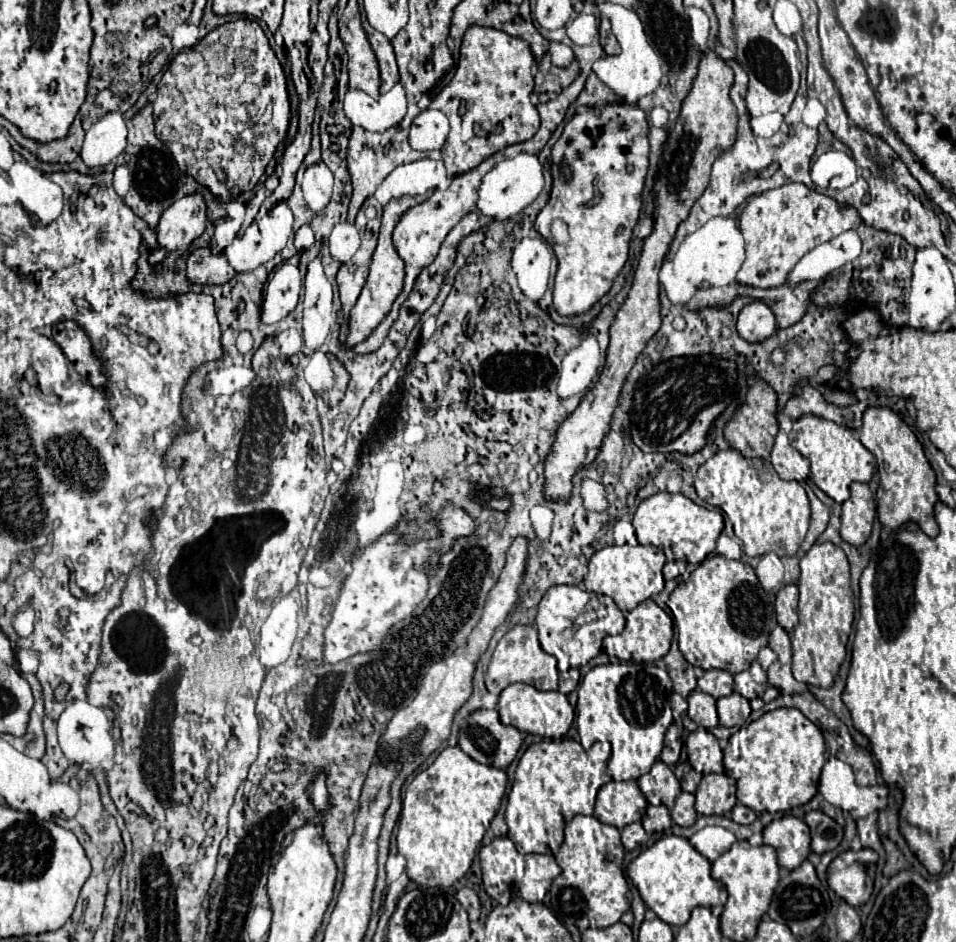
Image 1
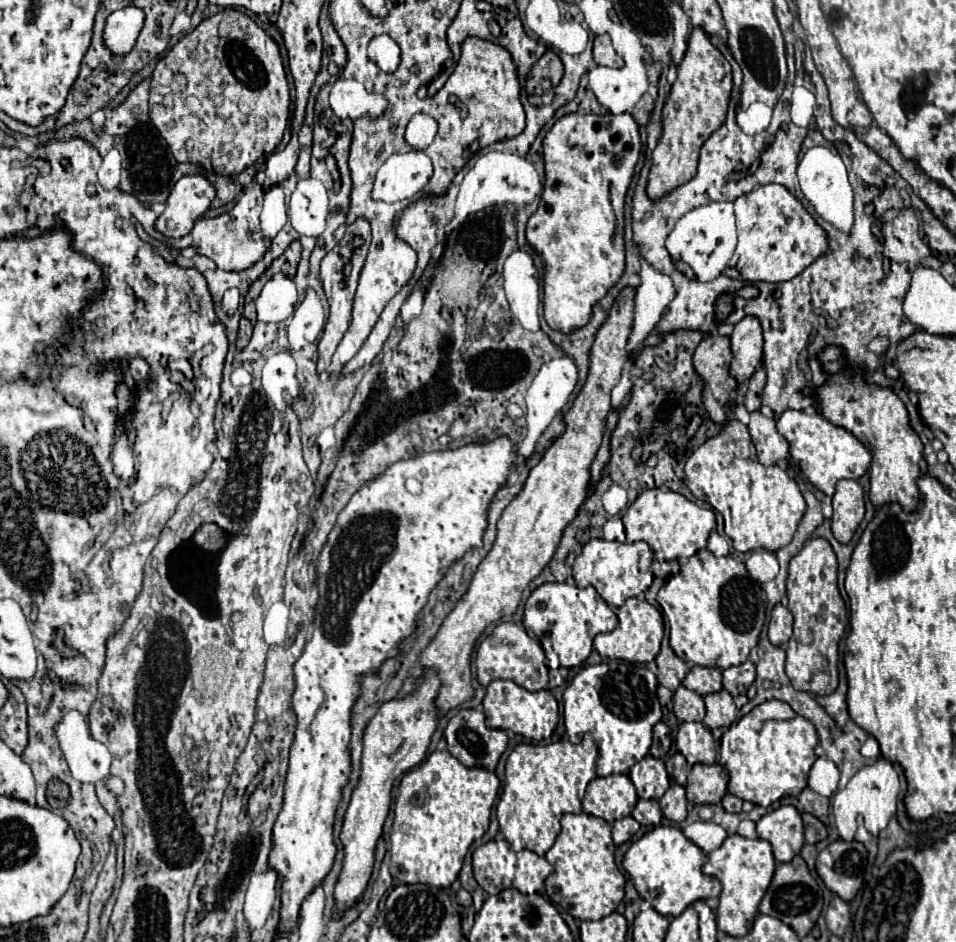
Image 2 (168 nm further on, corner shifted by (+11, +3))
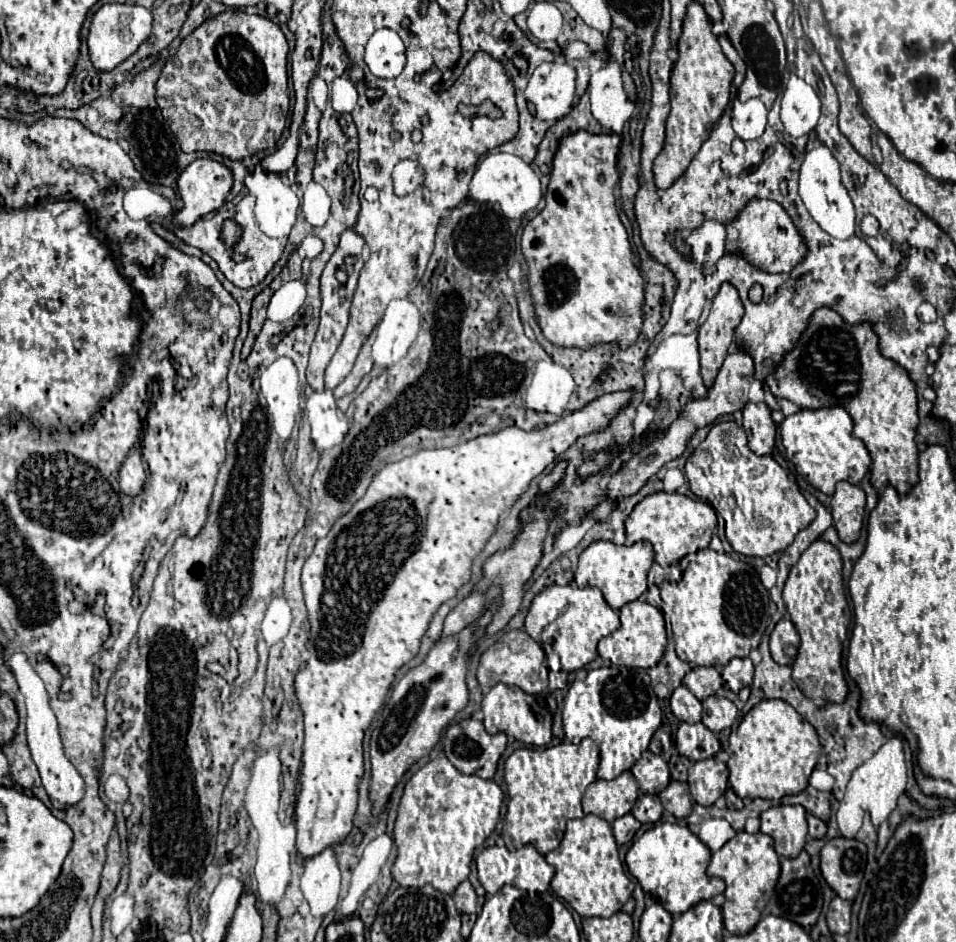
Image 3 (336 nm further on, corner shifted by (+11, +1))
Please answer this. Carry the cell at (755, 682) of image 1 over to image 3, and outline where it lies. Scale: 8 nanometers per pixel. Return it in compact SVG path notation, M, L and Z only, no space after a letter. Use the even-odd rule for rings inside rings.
M749 657L747 659L731 659L723 667L721 675L723 675L723 685L727 689L731 689L733 693L739 693L743 687L751 685L751 681L753 681L753 663Z

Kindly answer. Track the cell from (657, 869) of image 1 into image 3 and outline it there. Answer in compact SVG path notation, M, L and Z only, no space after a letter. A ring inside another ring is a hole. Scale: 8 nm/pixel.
M657 823L629 847L625 863L645 893L657 895L657 889L663 887L667 891L663 907L673 915L681 915L699 901L711 899L725 891L725 883L721 879L707 877L705 869L709 865L709 859L711 851L687 829L687 825Z

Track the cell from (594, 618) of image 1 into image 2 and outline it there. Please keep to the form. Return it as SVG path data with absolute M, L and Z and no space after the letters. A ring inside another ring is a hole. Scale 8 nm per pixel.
M545 583L527 599L523 625L543 642L545 649L548 649L549 642L549 654L546 654L549 669L572 668L581 665L591 655L595 635L609 633L617 627L617 615L593 587L579 589L567 583Z

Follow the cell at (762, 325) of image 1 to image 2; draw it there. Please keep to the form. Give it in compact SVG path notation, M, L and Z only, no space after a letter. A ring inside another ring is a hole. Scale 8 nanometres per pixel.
M745 317L735 325L731 335L731 353L733 359L729 375L735 377L739 385L743 385L753 377L763 357L763 335L761 325L755 317Z

